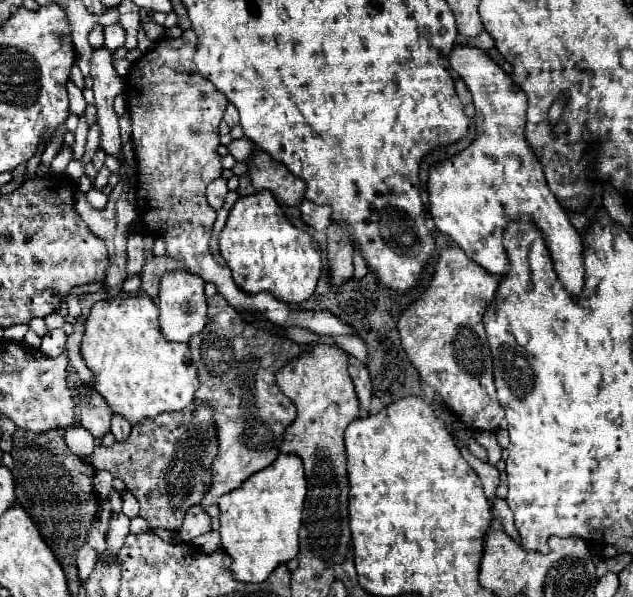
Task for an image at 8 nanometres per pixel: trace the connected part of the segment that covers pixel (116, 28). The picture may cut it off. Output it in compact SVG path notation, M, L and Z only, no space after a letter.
M112 24L112 26L106 26L106 28L104 28L106 48L112 52L112 56L114 56L114 52L116 52L118 48L124 46L124 42L126 42L124 36L126 36L126 32L124 32L124 28L122 28L120 24Z

